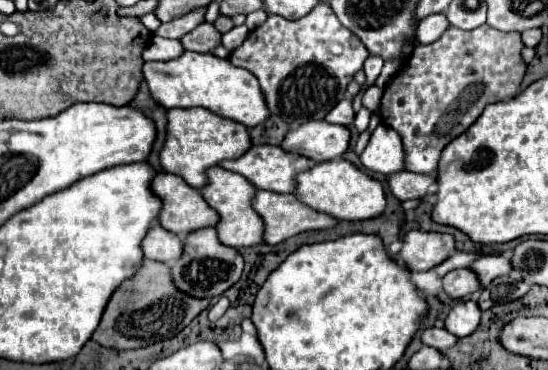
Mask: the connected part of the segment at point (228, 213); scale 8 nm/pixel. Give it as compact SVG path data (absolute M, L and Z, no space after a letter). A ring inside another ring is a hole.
M214 166L208 170L210 182L200 190L206 202L220 214L220 222L216 226L220 242L232 248L242 246L258 246L264 244L264 222L262 216L252 206L252 200L256 196L256 186L252 186L242 174L234 174L230 170L224 170L222 166Z

